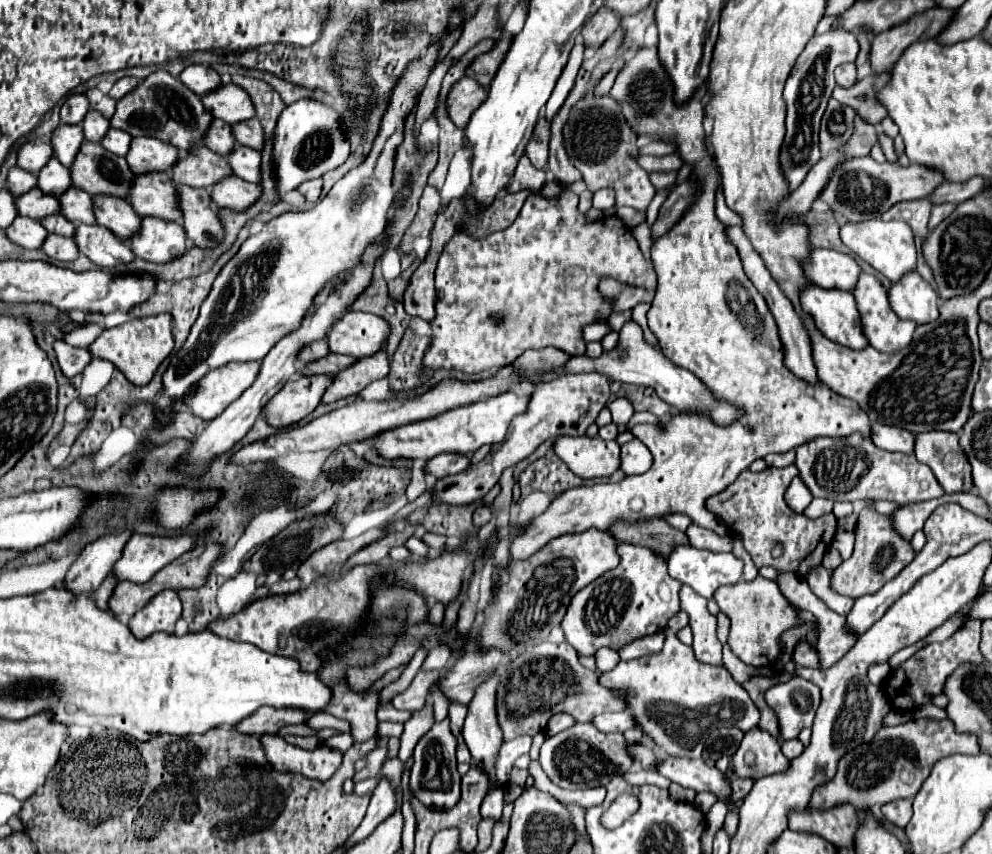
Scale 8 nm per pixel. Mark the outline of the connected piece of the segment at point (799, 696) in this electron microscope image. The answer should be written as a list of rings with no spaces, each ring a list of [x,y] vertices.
[[[790,678],[786,684],[772,686],[766,692],[766,702],[776,710],[784,740],[796,738],[802,728],[814,724],[814,714],[820,706],[820,690],[804,678]]]

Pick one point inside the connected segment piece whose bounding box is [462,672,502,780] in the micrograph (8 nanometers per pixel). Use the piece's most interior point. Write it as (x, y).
(483, 736)

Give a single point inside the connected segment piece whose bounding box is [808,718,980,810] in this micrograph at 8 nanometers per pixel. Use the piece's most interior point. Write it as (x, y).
(894, 765)

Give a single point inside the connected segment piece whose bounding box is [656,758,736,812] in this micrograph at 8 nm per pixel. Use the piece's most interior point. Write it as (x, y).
(696, 774)

